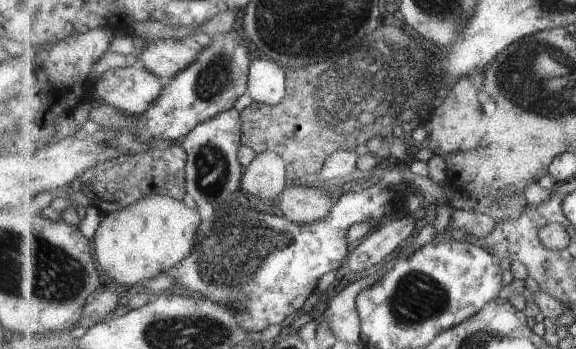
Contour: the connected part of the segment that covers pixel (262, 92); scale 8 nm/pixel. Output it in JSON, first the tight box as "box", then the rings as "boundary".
{"box":[248,58,288,106],"boundary":[[[267,58],[254,59],[248,77],[248,92],[255,102],[270,106],[284,102],[288,92],[284,66]]]}

